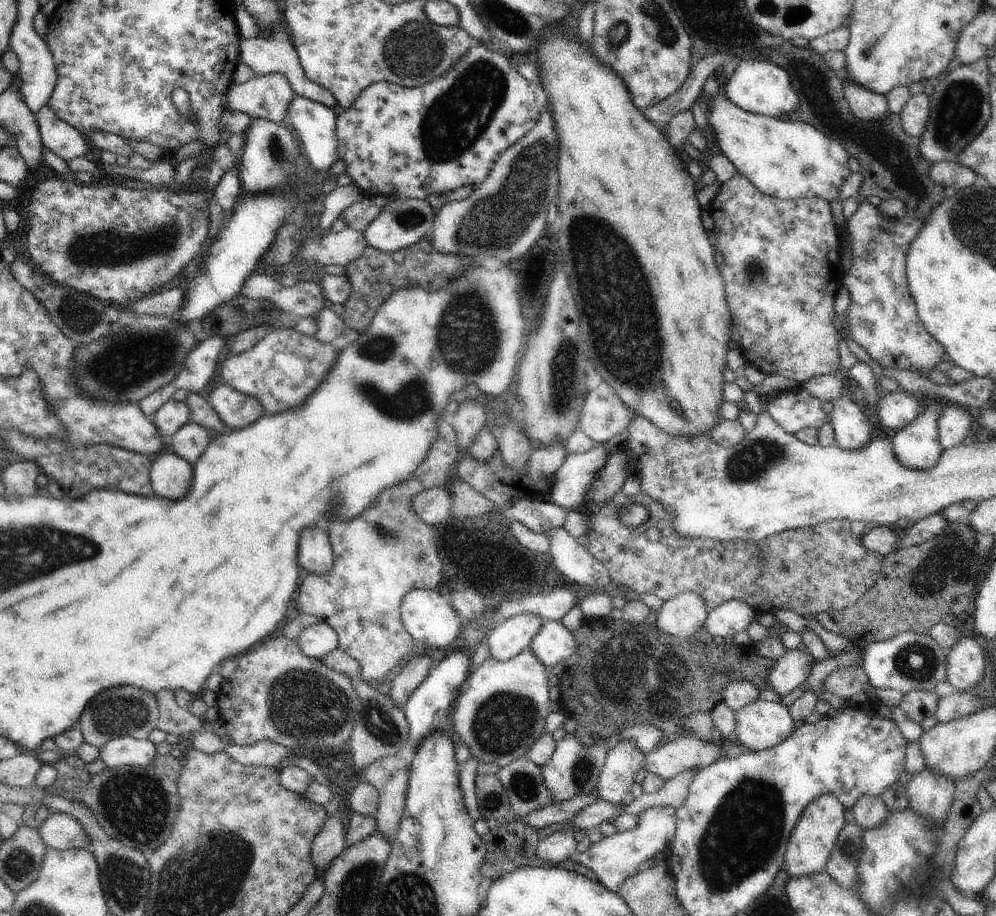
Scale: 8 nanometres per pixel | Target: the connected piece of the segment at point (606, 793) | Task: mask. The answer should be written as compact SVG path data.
M621 740L607 754L596 792L600 801L620 804L642 771L645 753L632 740Z

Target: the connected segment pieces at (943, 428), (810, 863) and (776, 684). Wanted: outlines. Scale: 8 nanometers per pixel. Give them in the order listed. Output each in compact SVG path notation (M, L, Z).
M947 404L938 419L938 430L941 447L949 449L971 437L970 427L973 425L970 409L962 405Z
M824 794L816 798L802 811L791 832L784 856L783 864L789 877L810 876L826 870L840 830L844 828L844 824L847 824L844 812L844 804L832 794Z
M802 649L786 652L777 660L776 668L766 676L766 684L781 698L788 696L808 680L814 664L812 660L813 656Z

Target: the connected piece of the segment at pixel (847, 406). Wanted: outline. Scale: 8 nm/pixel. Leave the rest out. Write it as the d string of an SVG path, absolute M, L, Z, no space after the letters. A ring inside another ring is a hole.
M844 391L831 402L833 410L828 415L835 432L835 444L843 449L863 447L871 439L875 422L858 406L850 391Z

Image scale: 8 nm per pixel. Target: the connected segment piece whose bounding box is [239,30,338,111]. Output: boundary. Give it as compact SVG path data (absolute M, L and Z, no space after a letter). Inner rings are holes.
M287 30L278 32L276 36L268 41L260 37L241 39L240 46L241 51L239 62L251 66L256 77L261 77L276 71L282 71L288 77L290 87L294 90L296 95L331 106L335 111L336 108L338 108L336 97L332 94L332 92L330 92L327 88L320 86L318 83L315 83L313 80L310 80L306 76L298 53L294 48L293 40Z

